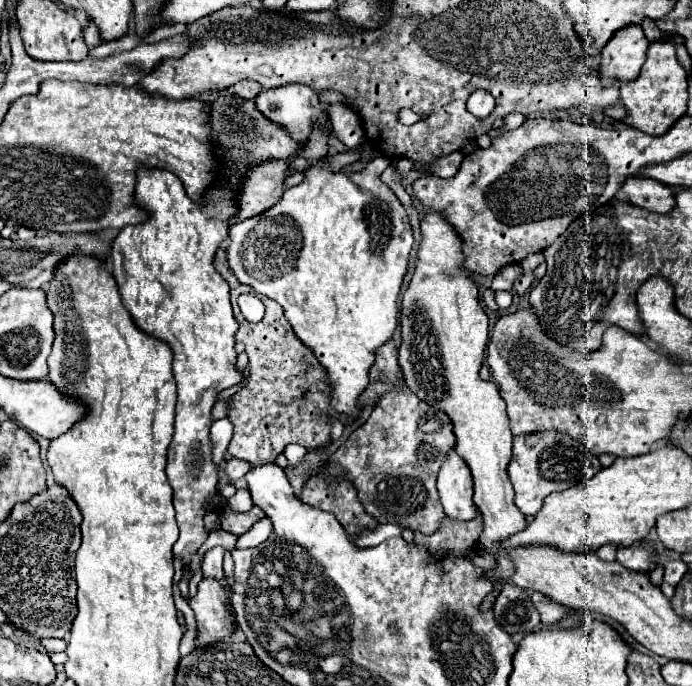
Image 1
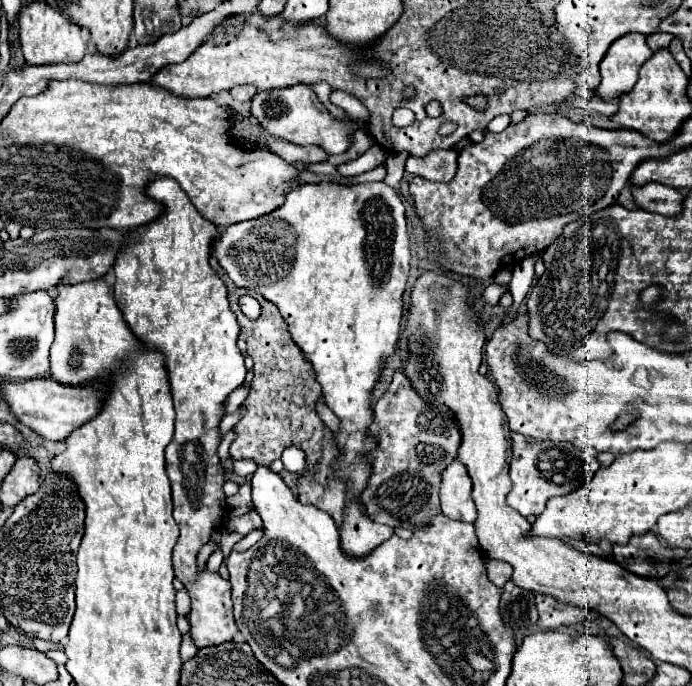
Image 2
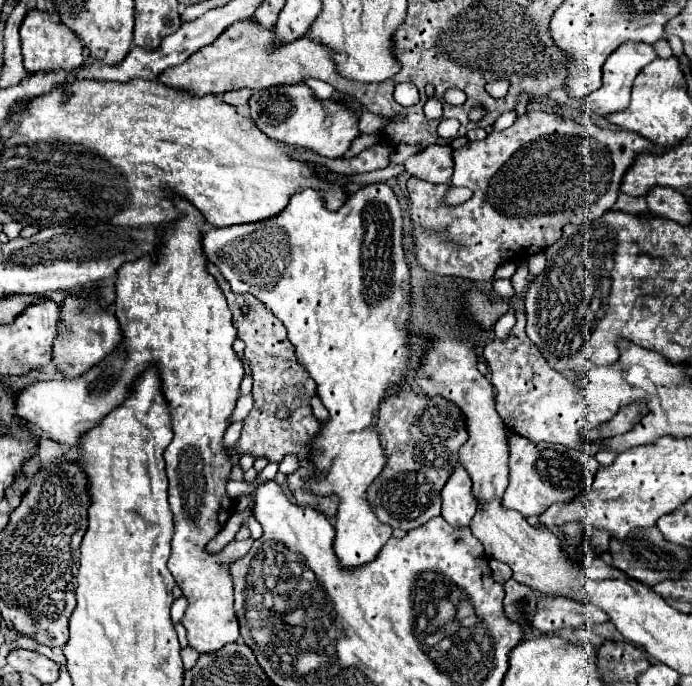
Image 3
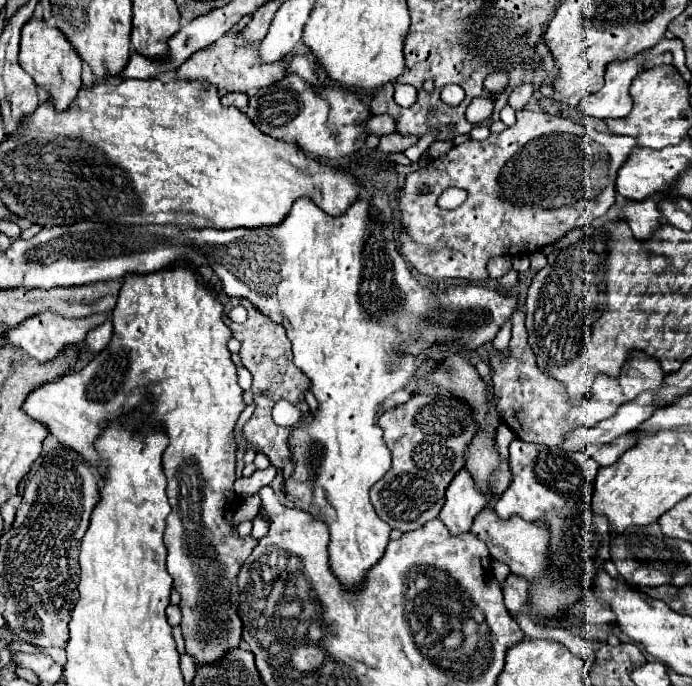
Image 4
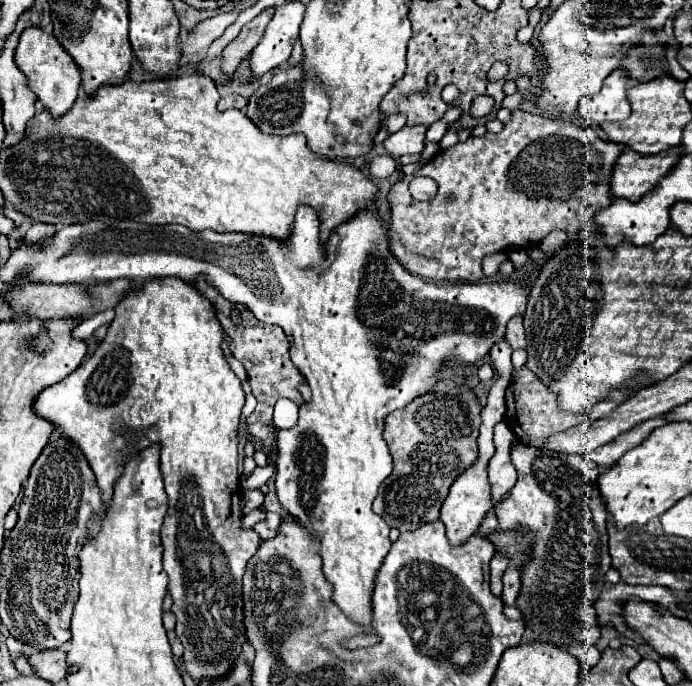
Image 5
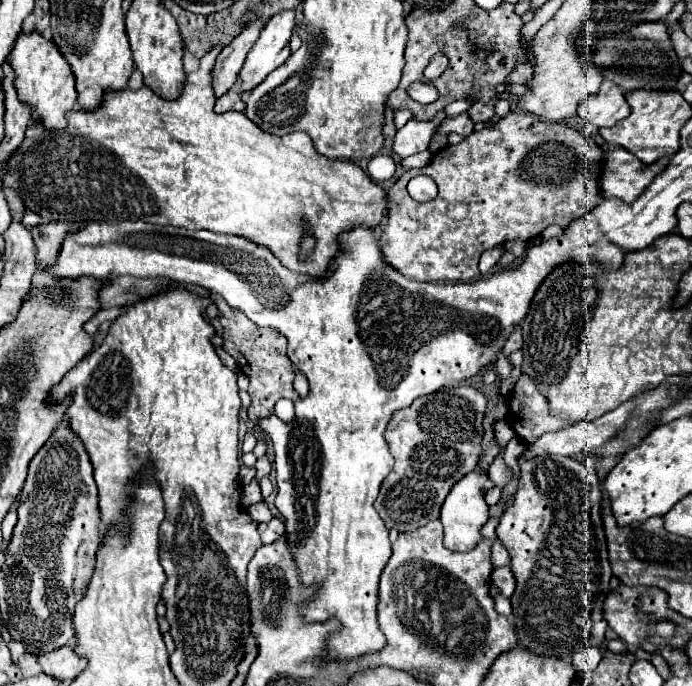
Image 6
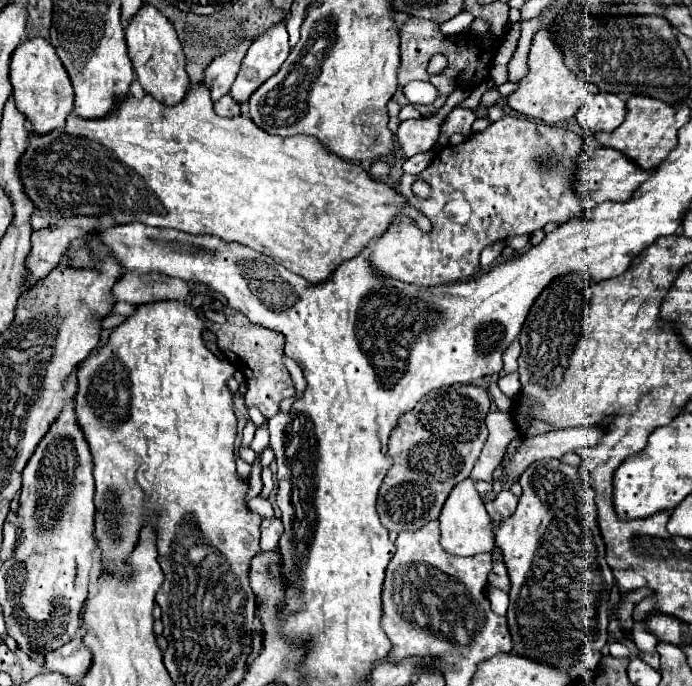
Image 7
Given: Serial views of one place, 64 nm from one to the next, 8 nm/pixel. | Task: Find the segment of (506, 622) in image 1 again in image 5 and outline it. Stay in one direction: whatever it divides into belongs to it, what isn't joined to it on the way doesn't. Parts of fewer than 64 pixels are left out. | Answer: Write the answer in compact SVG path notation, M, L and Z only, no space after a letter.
M508 566L508 570L504 572L504 592L502 592L502 600L506 606L514 606L516 600L518 600L518 594L520 594L520 584L522 584L522 576L520 576L520 570L516 566Z

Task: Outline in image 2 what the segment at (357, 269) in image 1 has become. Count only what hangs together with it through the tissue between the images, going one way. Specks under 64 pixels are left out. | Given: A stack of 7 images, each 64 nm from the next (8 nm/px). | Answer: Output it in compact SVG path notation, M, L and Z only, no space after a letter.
M384 182L302 184L290 190L286 202L268 216L226 226L214 246L214 256L236 286L252 288L280 308L292 340L300 346L304 356L312 360L326 406L342 420L340 432L334 436L336 446L342 448L334 468L336 476L346 480L348 490L352 492L346 502L344 524L340 528L342 548L350 556L366 556L394 534L394 528L380 526L364 514L360 492L368 482L370 470L364 460L364 452L374 448L374 442L366 436L366 428L372 422L370 398L378 380L380 358L384 360L392 356L398 342L402 292L410 270L410 236L406 230L404 204Z

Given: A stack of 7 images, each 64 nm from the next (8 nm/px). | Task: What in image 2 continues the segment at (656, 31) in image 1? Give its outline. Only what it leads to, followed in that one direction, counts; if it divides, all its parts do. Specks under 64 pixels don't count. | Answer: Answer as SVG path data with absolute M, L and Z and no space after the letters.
M659 31L647 36L646 41L648 46L650 46L651 50L656 51L660 48L667 48L673 38L673 35Z

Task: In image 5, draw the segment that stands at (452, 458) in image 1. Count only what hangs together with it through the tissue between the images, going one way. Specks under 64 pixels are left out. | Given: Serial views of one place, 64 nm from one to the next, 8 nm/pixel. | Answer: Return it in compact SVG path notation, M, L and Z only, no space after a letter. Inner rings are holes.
M488 436L486 446L482 448L482 456L478 456L478 462L474 462L472 468L468 468L466 472L462 472L454 480L454 484L452 484L448 496L446 496L444 504L442 504L440 520L446 526L446 536L448 536L450 544L454 544L454 546L462 544L466 538L470 538L472 534L476 534L478 526L484 520L484 514L492 508L490 484L488 484L488 476L486 476L486 466L488 466L488 460L492 458L492 454L494 454L494 442L492 442L492 436ZM484 450L486 450L486 454L484 454Z

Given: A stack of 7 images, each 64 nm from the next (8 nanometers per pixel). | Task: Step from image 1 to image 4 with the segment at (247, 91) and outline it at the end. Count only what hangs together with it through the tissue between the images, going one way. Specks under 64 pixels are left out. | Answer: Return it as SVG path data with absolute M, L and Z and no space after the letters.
M228 92L222 96L222 104L224 106L236 106L236 108L244 108L248 104L248 96L242 92Z

